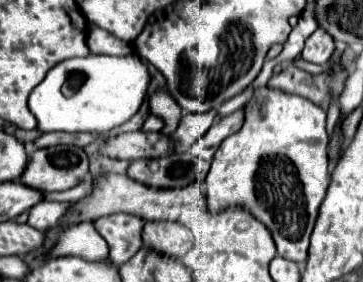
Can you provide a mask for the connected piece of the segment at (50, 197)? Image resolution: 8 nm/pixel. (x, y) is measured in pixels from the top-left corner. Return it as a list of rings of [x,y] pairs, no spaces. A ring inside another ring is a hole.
[[[86,179],[69,190],[62,192],[46,193],[44,194],[44,198],[47,201],[75,202],[89,195],[92,192],[92,188],[92,179]]]

